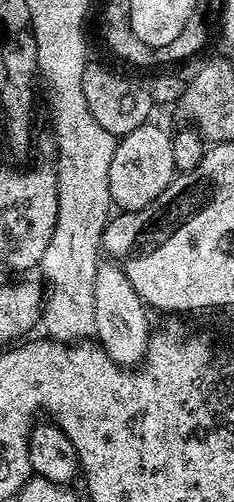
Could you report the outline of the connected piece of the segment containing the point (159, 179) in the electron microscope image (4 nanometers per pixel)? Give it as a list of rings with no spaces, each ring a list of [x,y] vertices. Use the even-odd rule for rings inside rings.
[[[153,124],[140,125],[135,131],[120,138],[115,147],[115,155],[111,159],[109,190],[113,196],[112,204],[118,210],[147,208],[173,182],[175,170],[171,159],[172,136]]]

